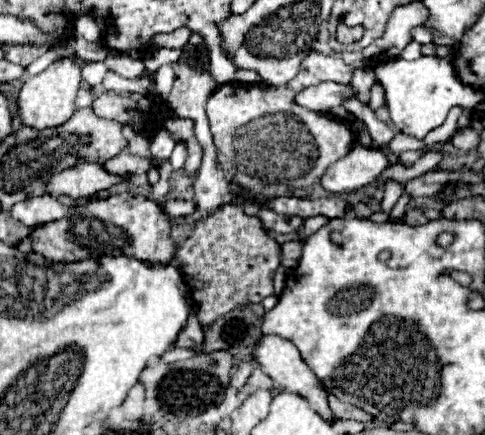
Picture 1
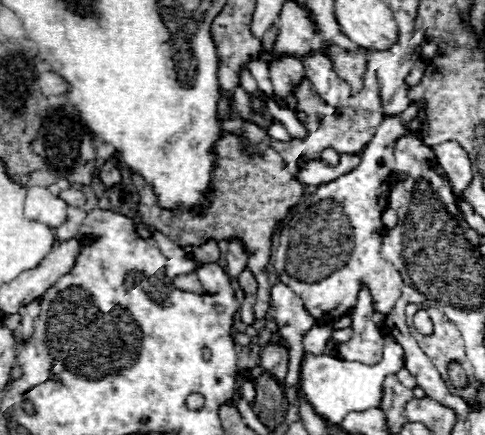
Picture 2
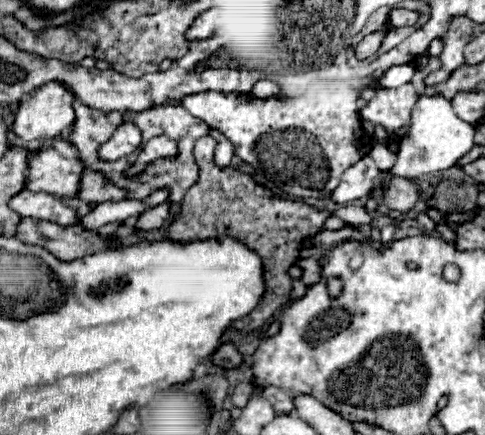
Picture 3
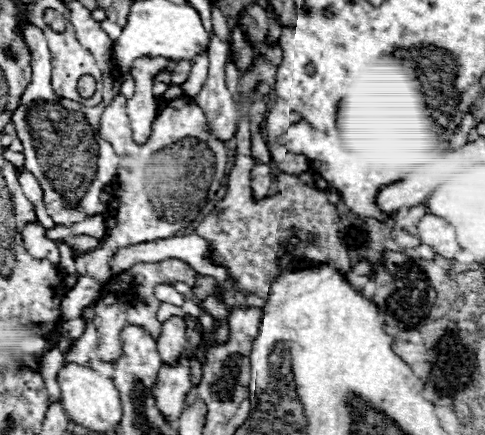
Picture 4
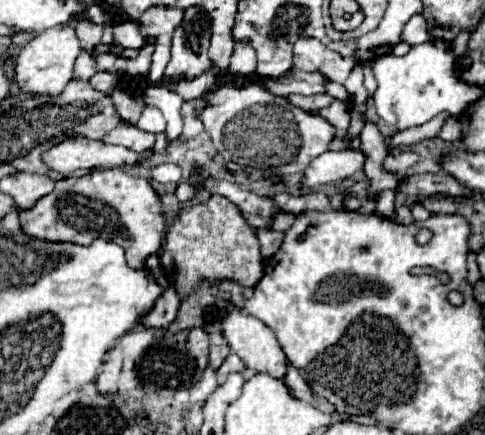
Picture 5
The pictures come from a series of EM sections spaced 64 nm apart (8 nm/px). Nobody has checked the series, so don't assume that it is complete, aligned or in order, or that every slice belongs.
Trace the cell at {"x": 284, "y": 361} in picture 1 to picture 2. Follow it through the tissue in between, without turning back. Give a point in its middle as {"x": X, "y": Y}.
{"x": 28, "y": 286}

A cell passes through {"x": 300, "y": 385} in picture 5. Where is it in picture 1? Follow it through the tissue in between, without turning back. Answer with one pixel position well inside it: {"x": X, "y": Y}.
{"x": 343, "y": 412}

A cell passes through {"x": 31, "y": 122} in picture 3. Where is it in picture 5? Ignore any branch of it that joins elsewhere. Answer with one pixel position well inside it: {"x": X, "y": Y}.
{"x": 44, "y": 67}

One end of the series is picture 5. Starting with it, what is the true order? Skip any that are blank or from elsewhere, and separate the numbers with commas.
5, 1, 4, 2, 3

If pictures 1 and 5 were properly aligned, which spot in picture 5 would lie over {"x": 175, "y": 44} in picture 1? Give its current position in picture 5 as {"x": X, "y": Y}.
{"x": 171, "y": 25}

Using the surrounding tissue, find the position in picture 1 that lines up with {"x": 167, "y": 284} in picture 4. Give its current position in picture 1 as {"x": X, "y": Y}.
{"x": 172, "y": 155}

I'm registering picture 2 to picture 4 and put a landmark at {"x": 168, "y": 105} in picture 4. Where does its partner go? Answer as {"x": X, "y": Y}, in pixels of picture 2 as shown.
{"x": 340, "y": 310}

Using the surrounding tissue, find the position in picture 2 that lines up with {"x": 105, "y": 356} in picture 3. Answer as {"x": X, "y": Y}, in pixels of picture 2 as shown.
{"x": 114, "y": 63}

